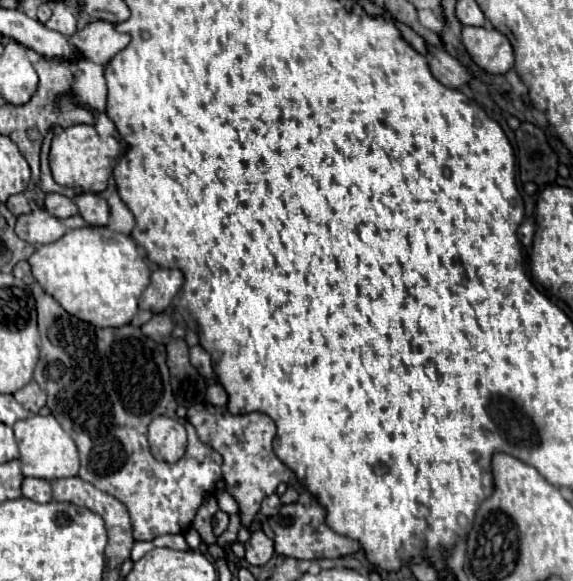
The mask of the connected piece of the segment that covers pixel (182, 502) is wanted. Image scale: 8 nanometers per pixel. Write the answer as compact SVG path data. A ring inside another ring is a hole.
M33 283L31 285L31 291L33 291L33 297L35 297L35 303L37 303L37 315L39 315L39 333L41 333L41 355L39 355L39 363L37 363L37 369L35 369L35 375L33 379L47 391L47 407L51 409L51 415L61 423L61 427L73 437L77 449L79 449L79 457L81 457L81 469L79 469L79 477L83 477L85 481L91 481L91 485L95 485L97 489L117 497L119 501L123 501L123 505L127 505L129 509L129 515L131 515L131 523L133 523L133 537L135 541L153 541L155 537L159 535L167 535L167 533L185 533L199 509L199 505L203 503L203 499L207 495L213 493L215 489L215 481L221 477L221 465L223 465L223 457L209 445L205 445L197 433L195 433L195 427L189 423L189 421L181 421L177 419L175 415L175 409L177 409L177 403L175 403L175 397L173 397L173 391L171 391L171 383L169 383L169 369L167 369L167 363L165 363L165 347L155 343L153 339L145 337L141 333L139 327L135 325L123 325L123 327L117 327L117 329L97 329L85 321L75 321L59 303L49 303L49 299L53 299L39 283ZM159 415L165 415L165 417L173 417L177 419L179 423L183 423L183 427L187 429L187 435L189 435L189 443L187 443L187 451L185 455L177 461L177 463L165 463L165 461L157 461L151 451L149 451L149 445L147 445L147 425L151 423L151 419L159 417Z

